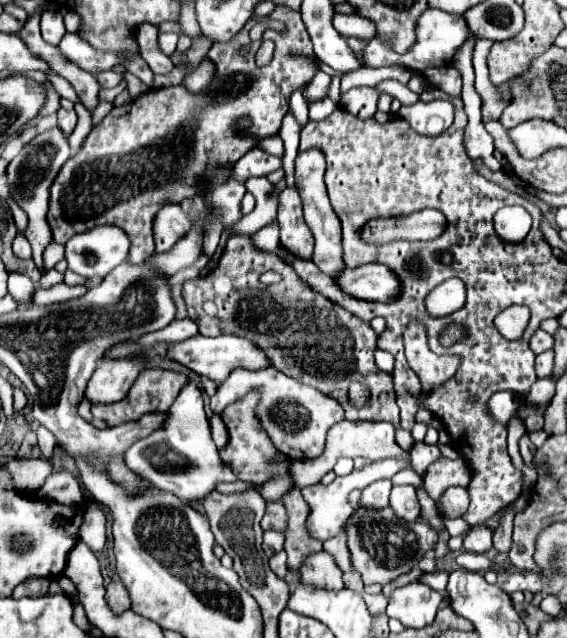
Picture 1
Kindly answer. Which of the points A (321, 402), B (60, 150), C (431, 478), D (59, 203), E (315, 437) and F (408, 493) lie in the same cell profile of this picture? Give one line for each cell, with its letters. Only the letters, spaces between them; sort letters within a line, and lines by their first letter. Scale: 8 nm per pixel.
A E
B
C
D
F

